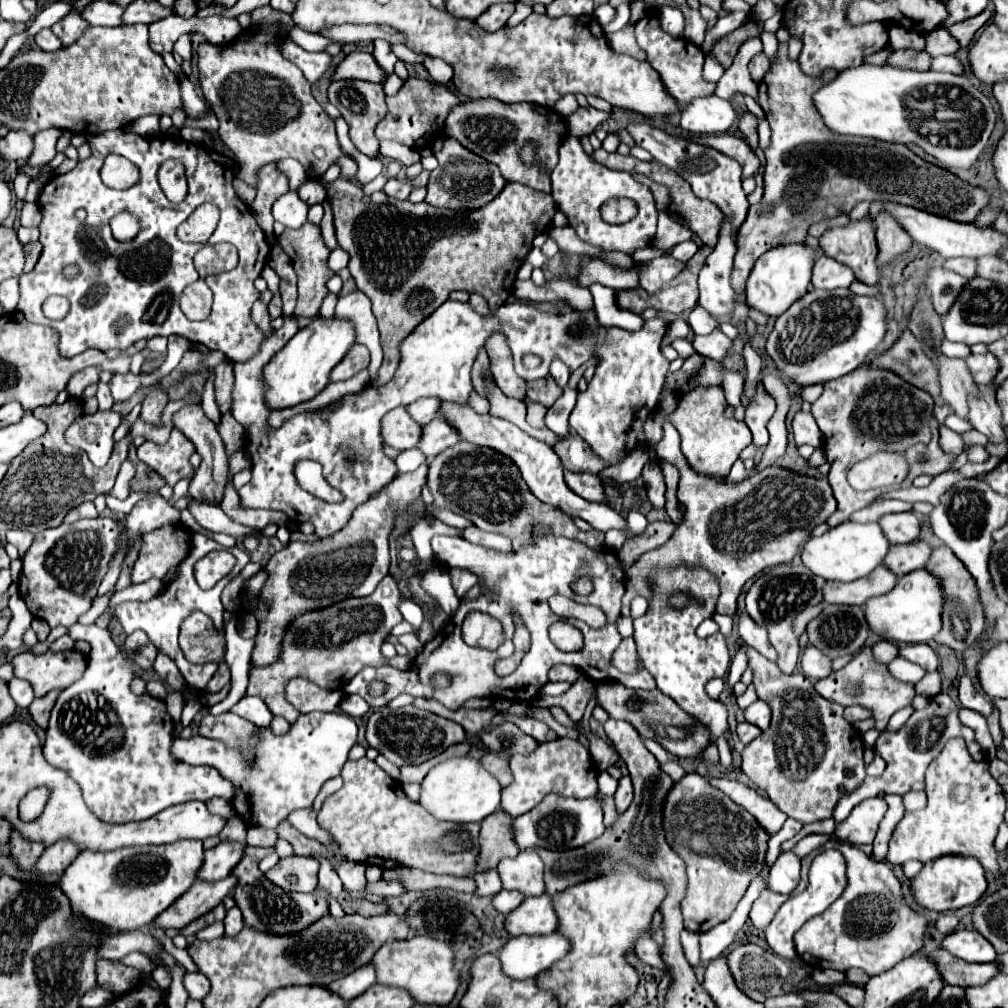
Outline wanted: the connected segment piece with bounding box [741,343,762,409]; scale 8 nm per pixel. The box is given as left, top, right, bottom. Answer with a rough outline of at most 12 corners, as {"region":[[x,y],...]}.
{"region":[[748,343],[743,349],[747,378],[741,394],[746,409],[760,379],[761,357]]}

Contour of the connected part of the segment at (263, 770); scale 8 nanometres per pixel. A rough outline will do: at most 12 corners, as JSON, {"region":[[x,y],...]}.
{"region":[[343,713],[257,729],[247,759],[203,735],[175,759],[211,765],[249,827],[275,829],[311,807],[357,743]]}

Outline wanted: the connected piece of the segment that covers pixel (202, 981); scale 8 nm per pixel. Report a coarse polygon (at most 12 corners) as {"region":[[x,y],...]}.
{"region":[[185,971],[183,987],[201,1001],[209,991],[203,973]]}

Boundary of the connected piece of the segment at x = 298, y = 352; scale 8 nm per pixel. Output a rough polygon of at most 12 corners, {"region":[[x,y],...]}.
{"region":[[313,319],[263,367],[265,405],[313,399],[355,343]]}

